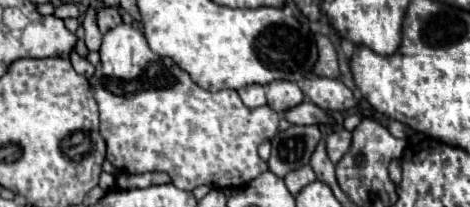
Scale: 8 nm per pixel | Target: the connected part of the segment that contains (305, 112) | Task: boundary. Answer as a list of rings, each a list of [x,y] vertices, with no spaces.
[[[301,102],[295,108],[285,110],[285,120],[291,124],[333,124],[333,118],[329,118],[319,106],[313,102]]]

